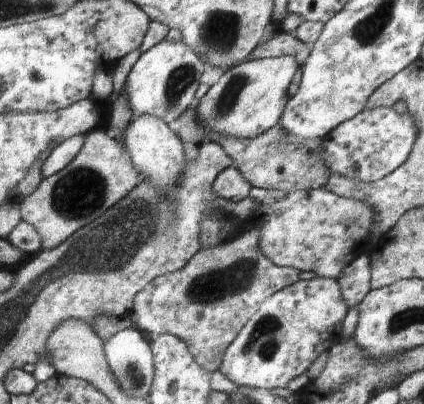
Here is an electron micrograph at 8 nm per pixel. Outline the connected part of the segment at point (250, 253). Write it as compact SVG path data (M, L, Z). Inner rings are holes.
M250 222L246 232L232 239L230 242L203 249L202 247L182 270L169 272L155 278L149 286L139 291L134 298L133 312L129 315L132 325L139 331L152 334L153 337L161 334L178 336L187 344L194 358L207 372L219 370L223 355L237 337L239 330L249 321L249 318L259 309L262 301L280 289L299 281L299 271L291 267L276 266L265 254L258 249L261 225Z

